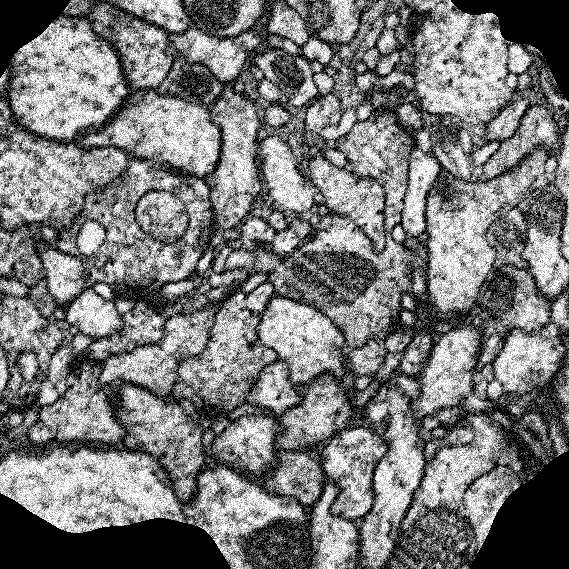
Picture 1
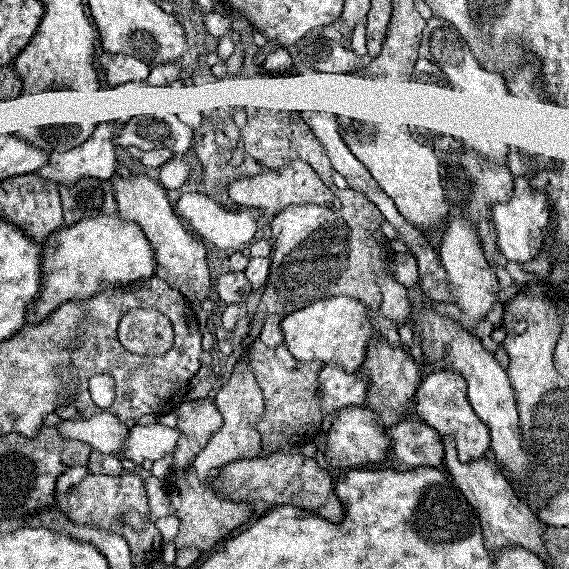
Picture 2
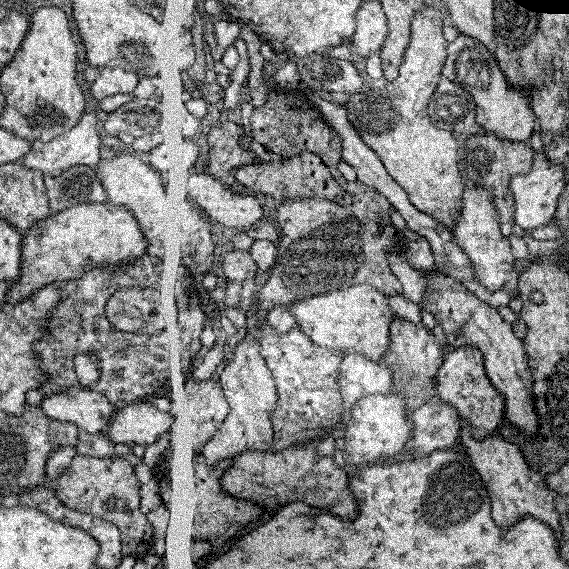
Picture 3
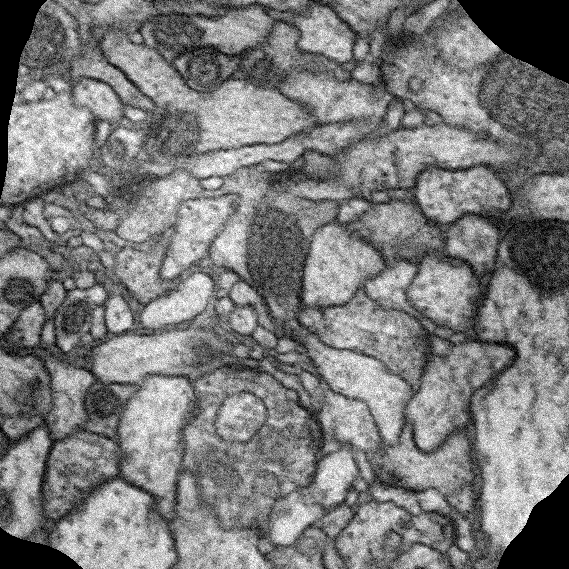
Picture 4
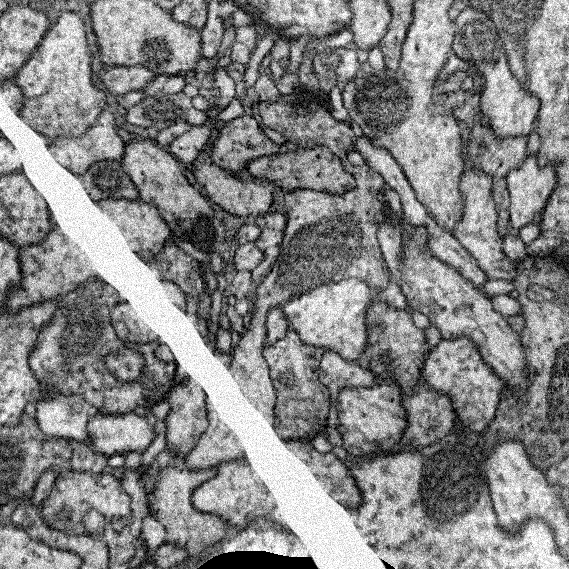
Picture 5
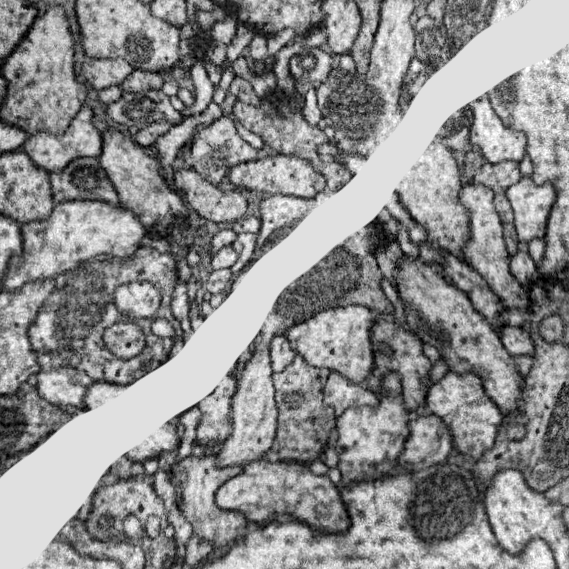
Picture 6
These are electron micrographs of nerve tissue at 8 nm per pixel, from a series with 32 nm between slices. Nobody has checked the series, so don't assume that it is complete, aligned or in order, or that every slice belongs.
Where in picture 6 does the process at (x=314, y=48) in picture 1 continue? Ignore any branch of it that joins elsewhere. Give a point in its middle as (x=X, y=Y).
(x=139, y=81)

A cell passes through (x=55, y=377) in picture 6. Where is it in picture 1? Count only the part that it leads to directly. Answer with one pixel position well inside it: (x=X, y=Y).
(x=65, y=274)

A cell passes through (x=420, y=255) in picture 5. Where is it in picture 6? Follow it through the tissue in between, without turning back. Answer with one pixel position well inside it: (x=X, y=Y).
(x=441, y=316)

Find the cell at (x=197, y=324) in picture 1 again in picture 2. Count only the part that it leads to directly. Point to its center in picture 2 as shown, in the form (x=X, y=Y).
(x=241, y=402)

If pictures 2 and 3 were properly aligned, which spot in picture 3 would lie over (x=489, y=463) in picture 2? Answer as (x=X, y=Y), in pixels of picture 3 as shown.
(x=502, y=433)

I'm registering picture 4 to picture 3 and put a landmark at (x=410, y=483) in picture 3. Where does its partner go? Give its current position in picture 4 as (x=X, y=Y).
(x=512, y=286)

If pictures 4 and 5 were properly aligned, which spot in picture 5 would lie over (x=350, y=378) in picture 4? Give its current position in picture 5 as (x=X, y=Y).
(x=246, y=381)

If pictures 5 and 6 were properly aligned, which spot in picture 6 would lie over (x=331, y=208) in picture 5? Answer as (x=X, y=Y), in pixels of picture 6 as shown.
(x=302, y=208)

